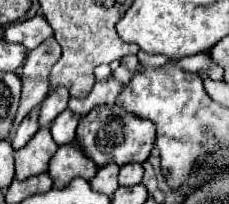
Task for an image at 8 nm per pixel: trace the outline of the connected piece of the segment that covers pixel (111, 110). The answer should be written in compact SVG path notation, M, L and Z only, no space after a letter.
M101 105L89 111L77 127L77 145L83 149L83 153L95 161L99 167L115 163L115 165L127 165L127 163L143 163L155 145L155 125L143 117L137 117L135 113L125 111L119 105Z

